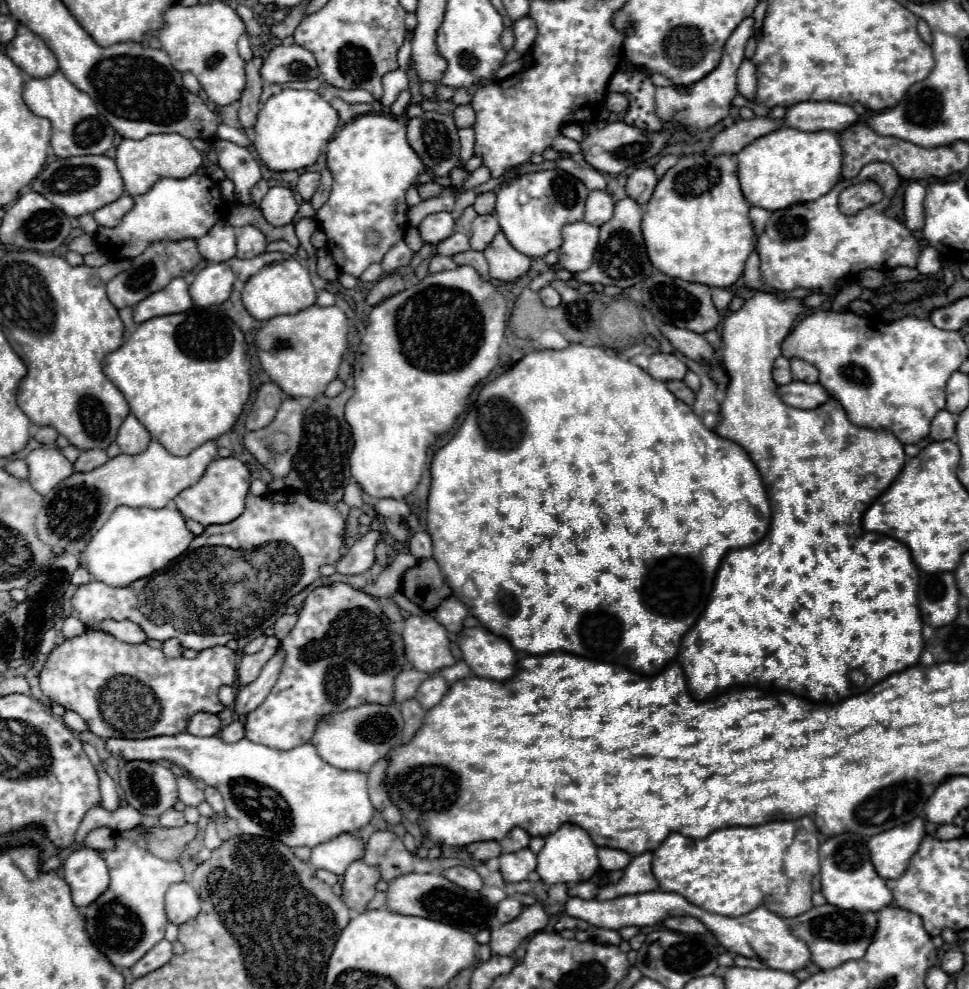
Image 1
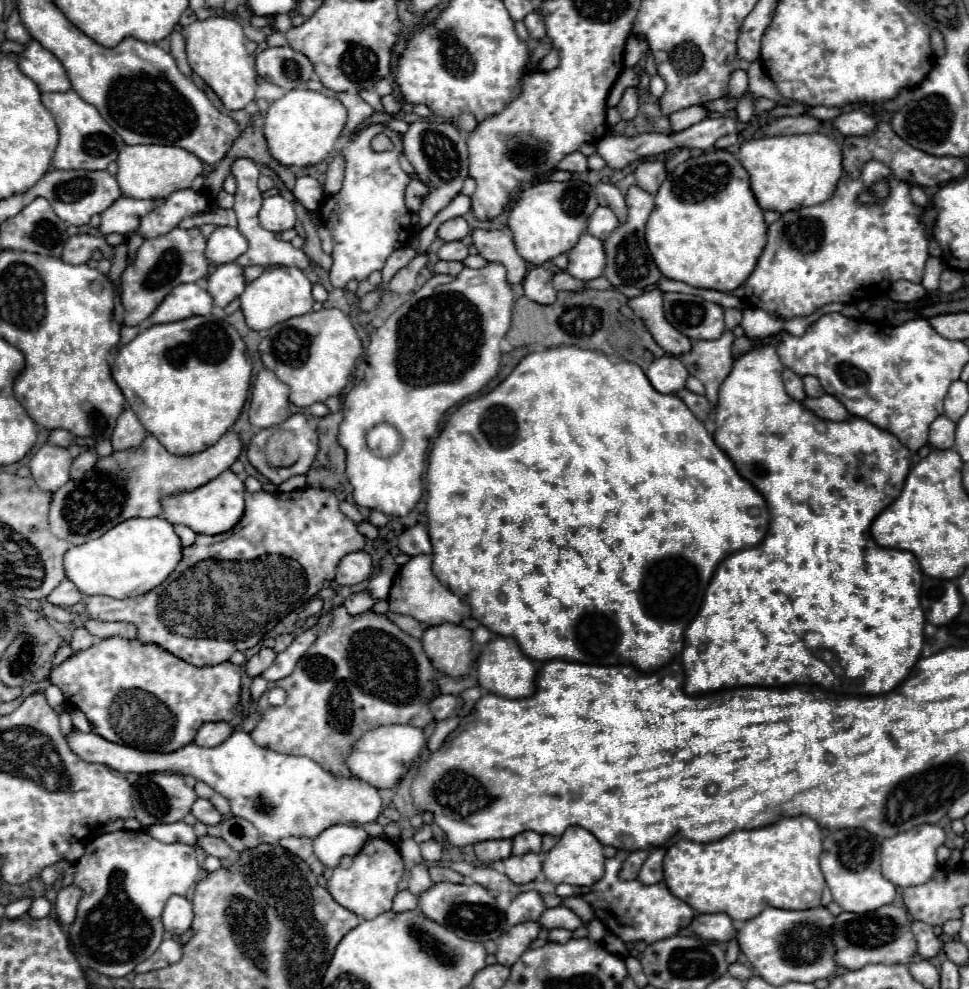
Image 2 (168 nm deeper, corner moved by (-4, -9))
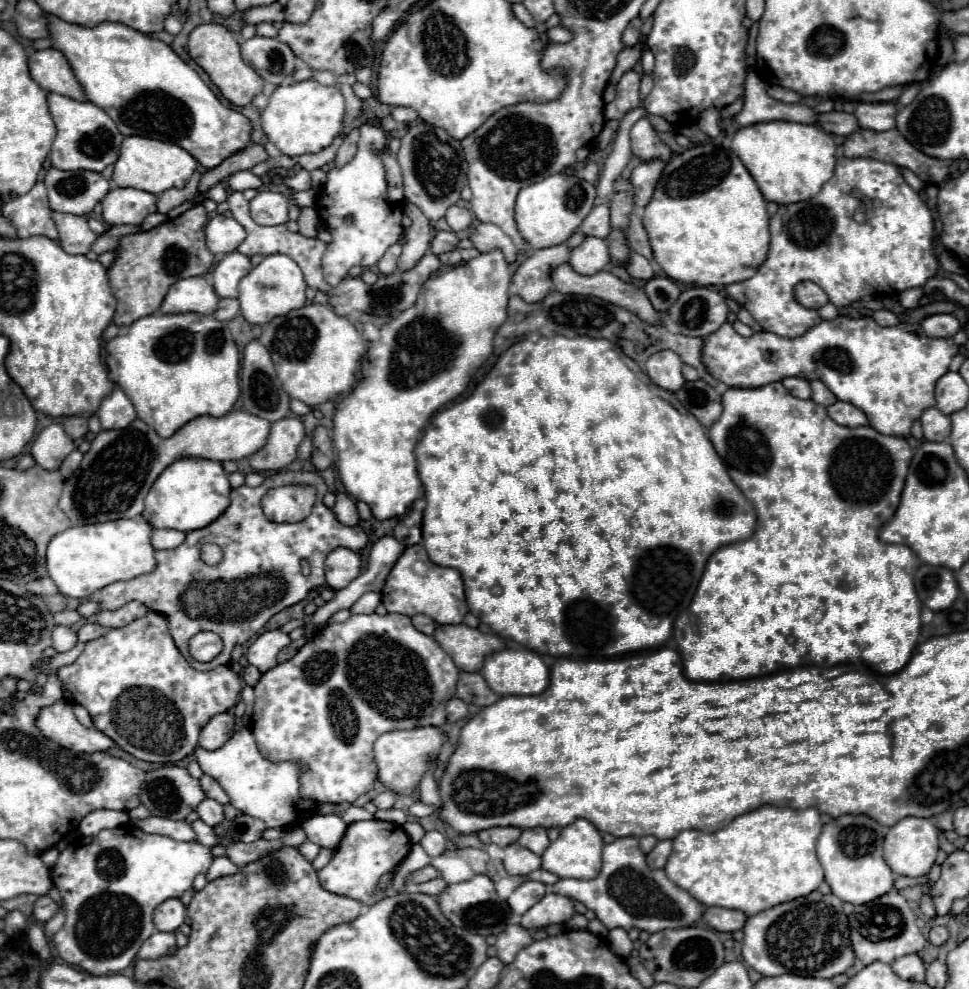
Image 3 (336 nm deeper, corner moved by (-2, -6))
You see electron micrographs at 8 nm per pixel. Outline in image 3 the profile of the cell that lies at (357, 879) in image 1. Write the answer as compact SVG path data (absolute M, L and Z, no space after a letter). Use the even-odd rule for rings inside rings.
M378 819L352 823L348 825L346 835L338 845L332 861L318 871L318 881L330 893L356 899L364 905L374 905L376 901L388 895L388 889L380 889L382 875L392 873L398 867L398 863L404 861L404 857L410 851L410 845L412 843L408 835L396 823L378 821Z

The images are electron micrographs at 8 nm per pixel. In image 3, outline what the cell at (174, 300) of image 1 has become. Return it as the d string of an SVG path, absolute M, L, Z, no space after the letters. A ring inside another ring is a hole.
M188 277L176 281L162 301L160 313L212 313L218 305L218 295L204 277Z

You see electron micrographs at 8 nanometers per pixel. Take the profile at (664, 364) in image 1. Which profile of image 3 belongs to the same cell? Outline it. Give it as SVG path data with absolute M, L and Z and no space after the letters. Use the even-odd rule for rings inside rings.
M658 351L646 361L646 373L658 387L666 391L678 391L684 385L682 361L674 351Z

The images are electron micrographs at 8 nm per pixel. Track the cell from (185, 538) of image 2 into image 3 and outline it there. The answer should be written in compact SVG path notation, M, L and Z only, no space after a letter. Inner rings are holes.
M154 529L152 533L152 541L156 549L174 549L182 545L184 539L186 539L186 533L176 529Z

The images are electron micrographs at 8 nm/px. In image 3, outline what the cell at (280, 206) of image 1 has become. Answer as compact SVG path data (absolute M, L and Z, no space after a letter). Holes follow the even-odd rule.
M260 191L250 201L250 213L260 225L282 225L288 223L288 199L274 191Z

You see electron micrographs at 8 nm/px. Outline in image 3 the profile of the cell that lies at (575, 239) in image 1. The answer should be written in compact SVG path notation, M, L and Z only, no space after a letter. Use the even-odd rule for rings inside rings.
M586 237L582 245L572 249L570 265L580 275L594 275L606 269L610 263L610 249L608 241L600 237Z

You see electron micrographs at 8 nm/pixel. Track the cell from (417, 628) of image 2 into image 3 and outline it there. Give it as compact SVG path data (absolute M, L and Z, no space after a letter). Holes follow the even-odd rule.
M414 615L414 617L412 617L412 625L414 625L420 633L424 633L424 635L432 635L434 629L436 629L436 623L434 623L430 617L426 617L426 615Z

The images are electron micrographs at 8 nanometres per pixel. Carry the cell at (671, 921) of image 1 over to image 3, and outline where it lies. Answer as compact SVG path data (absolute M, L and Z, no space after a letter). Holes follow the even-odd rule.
M708 907L704 909L702 915L702 923L706 927L722 933L734 933L742 929L744 921L746 921L744 913L738 913L736 909L724 909L724 907Z

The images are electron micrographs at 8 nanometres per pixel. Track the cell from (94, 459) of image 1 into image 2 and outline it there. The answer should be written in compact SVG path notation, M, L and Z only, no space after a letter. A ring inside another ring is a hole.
M82 452L74 462L72 462L72 468L70 468L70 478L72 480L80 480L94 464L96 464L98 456L92 454L92 452Z

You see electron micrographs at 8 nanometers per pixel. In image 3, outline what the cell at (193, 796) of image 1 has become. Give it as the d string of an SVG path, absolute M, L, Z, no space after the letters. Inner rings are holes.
M204 799L204 801L196 807L196 813L198 813L200 819L202 819L206 825L210 825L210 827L218 825L218 823L224 819L222 805L216 803L214 799Z

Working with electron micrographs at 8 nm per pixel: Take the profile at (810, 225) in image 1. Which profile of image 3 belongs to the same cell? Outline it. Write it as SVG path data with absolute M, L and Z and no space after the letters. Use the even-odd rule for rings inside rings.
M838 157L834 177L824 183L818 195L794 205L780 205L776 215L770 217L770 249L764 265L758 267L754 277L728 285L726 293L736 299L740 307L748 309L764 331L778 333L780 337L800 337L806 329L818 325L822 319L816 309L802 307L796 301L794 285L802 281L816 283L826 291L830 303L834 303L838 309L852 305L872 291L890 289L900 293L922 287L930 277L936 275L938 269L938 261L932 251L932 237L932 211L920 199L920 195L910 189L896 165L868 157Z

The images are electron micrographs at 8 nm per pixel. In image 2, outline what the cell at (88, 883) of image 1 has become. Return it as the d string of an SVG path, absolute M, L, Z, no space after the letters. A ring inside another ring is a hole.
M70 884L70 886L66 886L66 888L62 888L58 892L54 910L56 910L56 918L58 918L60 924L68 926L68 924L74 922L74 918L76 918L76 904L78 904L78 900L82 896L84 896L84 892L78 886L74 886L74 884Z

